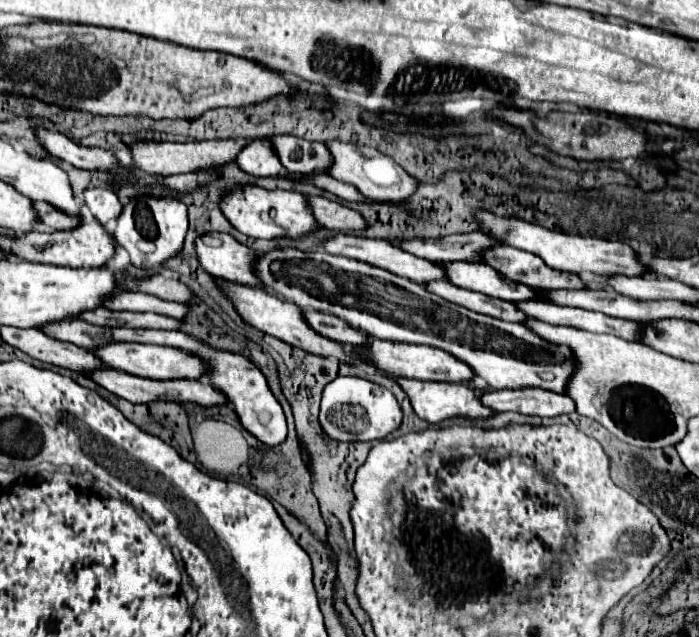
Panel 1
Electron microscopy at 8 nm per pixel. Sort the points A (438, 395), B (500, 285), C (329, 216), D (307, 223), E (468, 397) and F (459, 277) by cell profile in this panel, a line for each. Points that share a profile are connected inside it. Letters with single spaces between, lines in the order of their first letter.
A E
B F
C
D

